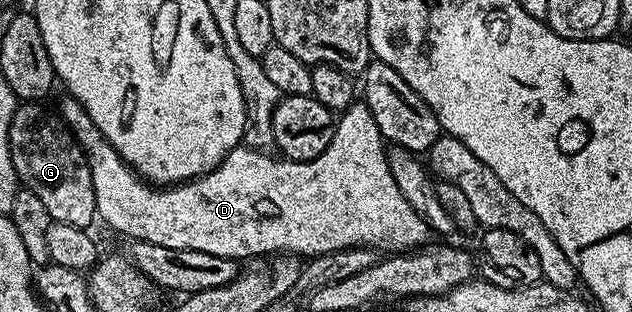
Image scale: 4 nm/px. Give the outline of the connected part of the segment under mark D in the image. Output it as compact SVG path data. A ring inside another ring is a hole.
M63 97L57 106L57 114L71 134L74 135L83 153L87 157L87 162L91 164L91 174L97 180L97 194L95 197L95 210L100 220L104 219L113 230L119 235L128 235L131 241L141 243L152 243L153 245L161 245L168 249L175 250L197 250L201 253L211 253L214 256L236 259L238 261L254 261L260 257L266 257L276 253L286 253L289 255L298 255L300 257L314 257L324 255L330 251L337 249L345 249L346 247L370 247L378 249L383 253L407 253L412 249L418 249L428 242L429 228L426 220L414 211L409 201L402 196L401 189L397 187L397 182L390 173L387 164L387 147L383 134L379 131L377 121L371 115L371 110L367 107L366 102L356 101L351 104L348 111L342 112L338 116L335 125L335 136L333 141L325 149L325 153L321 153L317 158L310 159L308 163L293 163L290 159L276 157L274 154L268 153L263 149L256 149L246 145L235 147L229 152L225 158L215 167L209 174L200 175L198 179L193 179L178 185L171 185L164 189L159 185L152 185L146 182L140 175L132 169L129 164L119 156L117 149L113 149L113 145L109 145L109 141L101 133L101 129L97 129L97 125L93 125L93 117L89 117L89 113L85 113L85 109L78 103L76 99Z

